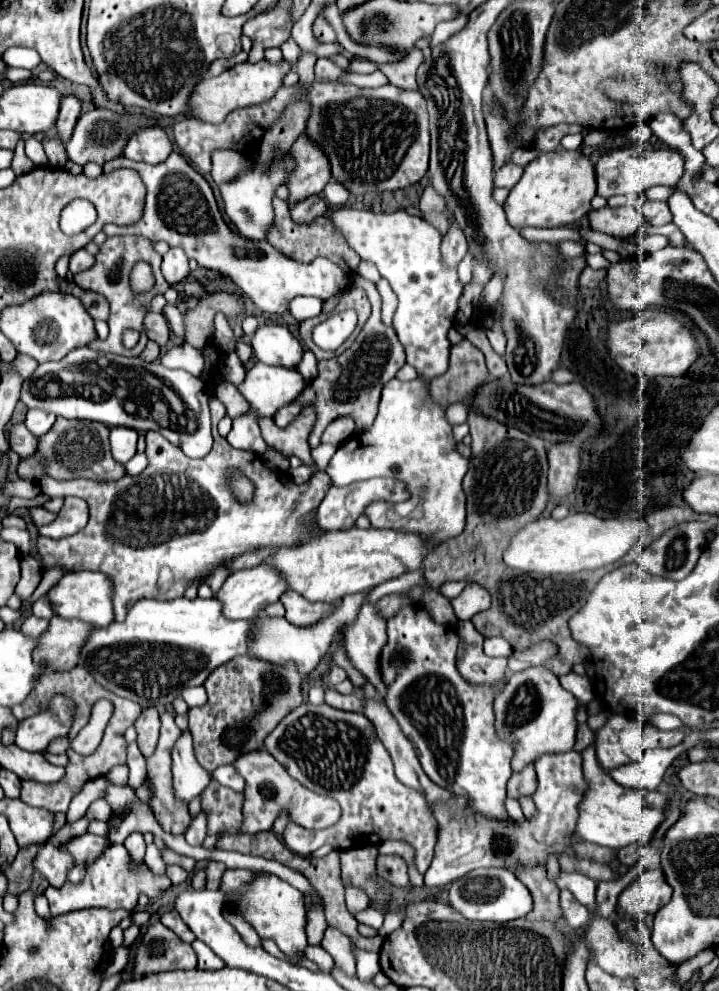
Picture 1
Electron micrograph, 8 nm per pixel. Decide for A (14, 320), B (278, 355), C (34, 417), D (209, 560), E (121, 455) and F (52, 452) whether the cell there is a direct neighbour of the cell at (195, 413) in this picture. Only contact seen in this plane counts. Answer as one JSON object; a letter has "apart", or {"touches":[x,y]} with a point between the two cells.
{"A":{"touches":[63,357]},"B":"apart","C":{"touches":[44,409]},"D":{"touches":[180,447]},"E":{"touches":[126,427]},"F":{"touches":[84,419]}}

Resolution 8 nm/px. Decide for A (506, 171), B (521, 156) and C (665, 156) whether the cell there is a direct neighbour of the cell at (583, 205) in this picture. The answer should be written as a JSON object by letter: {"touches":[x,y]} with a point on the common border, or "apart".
{"A":{"touches":[519,179]},"B":{"touches":[532,160]},"C":{"touches":[595,178]}}

